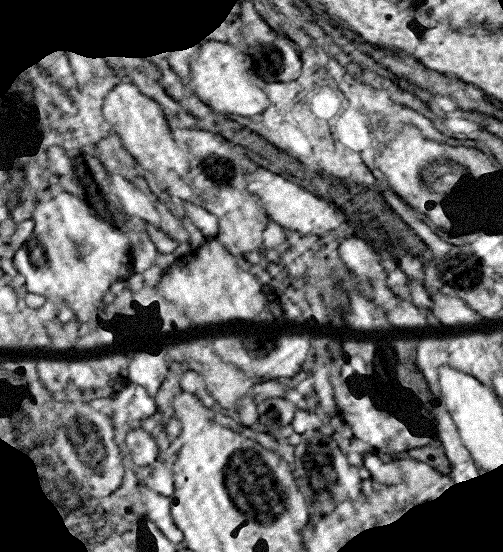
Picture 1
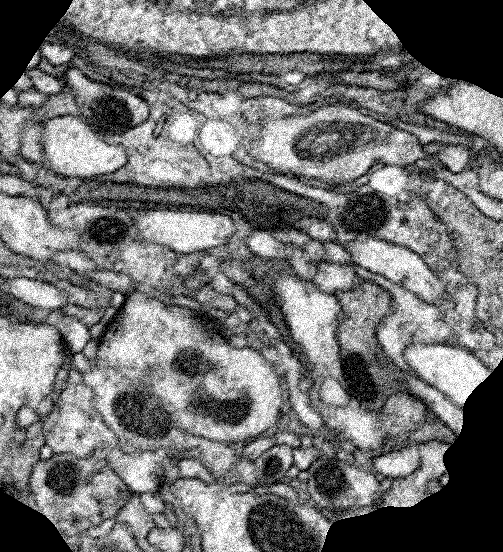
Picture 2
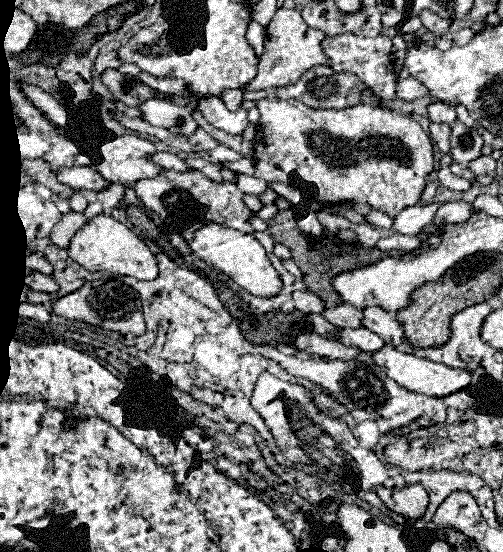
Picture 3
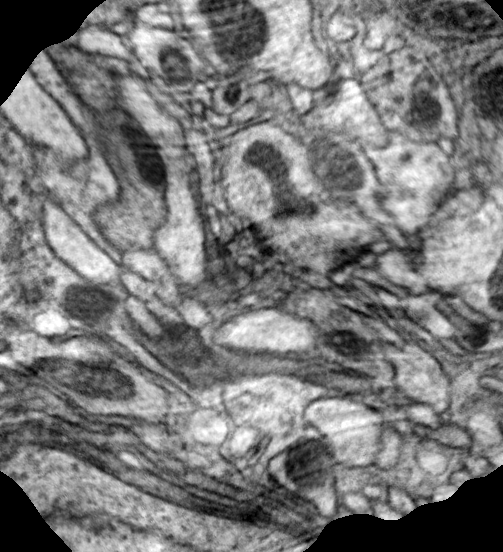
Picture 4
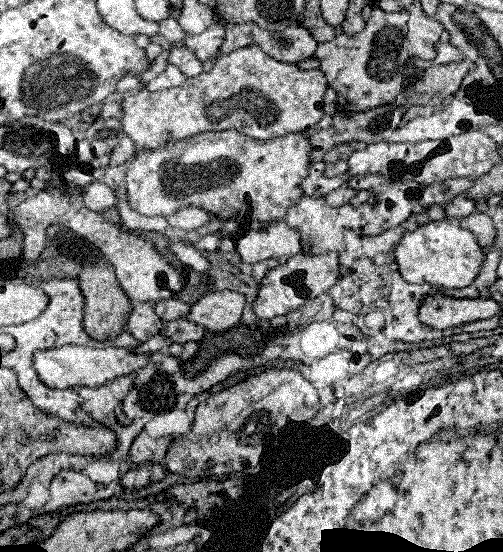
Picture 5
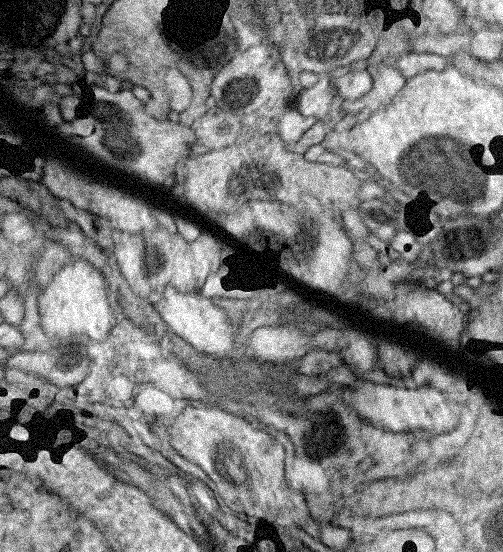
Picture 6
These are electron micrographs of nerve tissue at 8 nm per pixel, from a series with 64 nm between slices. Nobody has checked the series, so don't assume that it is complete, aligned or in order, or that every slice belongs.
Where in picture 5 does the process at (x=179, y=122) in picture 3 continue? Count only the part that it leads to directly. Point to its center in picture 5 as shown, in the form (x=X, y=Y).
(x=369, y=162)

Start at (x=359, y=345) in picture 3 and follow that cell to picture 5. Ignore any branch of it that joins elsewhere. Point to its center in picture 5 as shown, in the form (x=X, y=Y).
(x=156, y=344)

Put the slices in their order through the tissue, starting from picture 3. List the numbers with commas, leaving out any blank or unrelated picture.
3, 4, 2, 1, 6, 5

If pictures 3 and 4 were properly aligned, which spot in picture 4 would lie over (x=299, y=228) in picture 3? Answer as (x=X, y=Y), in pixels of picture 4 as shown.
(x=262, y=274)

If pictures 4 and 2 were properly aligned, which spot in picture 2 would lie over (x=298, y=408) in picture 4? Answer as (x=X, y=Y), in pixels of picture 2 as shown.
(x=132, y=159)

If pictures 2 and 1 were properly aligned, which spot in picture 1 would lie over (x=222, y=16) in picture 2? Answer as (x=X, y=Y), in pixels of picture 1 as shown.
(x=406, y=14)

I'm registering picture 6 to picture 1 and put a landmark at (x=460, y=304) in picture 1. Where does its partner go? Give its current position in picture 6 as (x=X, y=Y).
(x=356, y=413)

